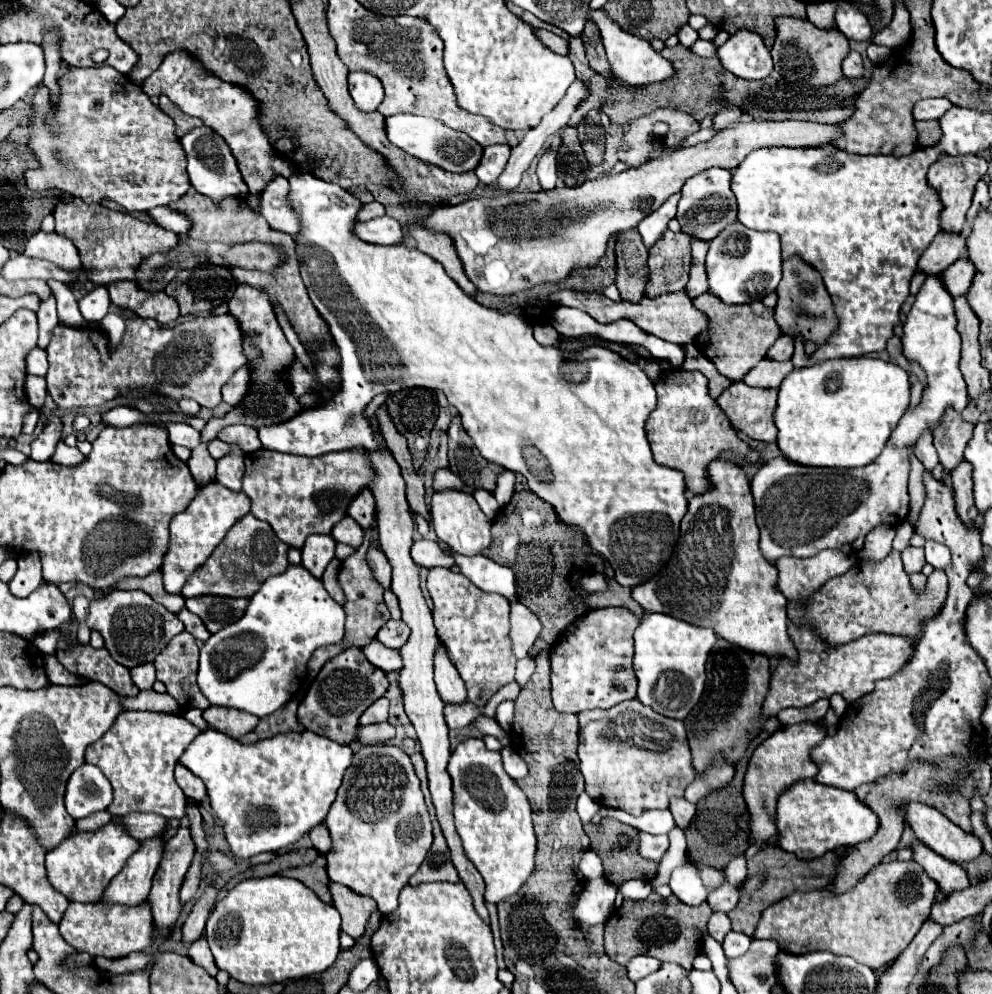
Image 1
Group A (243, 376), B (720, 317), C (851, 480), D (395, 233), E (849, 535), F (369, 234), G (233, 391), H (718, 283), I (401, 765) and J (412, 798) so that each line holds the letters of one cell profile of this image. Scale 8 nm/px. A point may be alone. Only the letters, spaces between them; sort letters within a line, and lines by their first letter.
A G
B
C E
D F
H
I J

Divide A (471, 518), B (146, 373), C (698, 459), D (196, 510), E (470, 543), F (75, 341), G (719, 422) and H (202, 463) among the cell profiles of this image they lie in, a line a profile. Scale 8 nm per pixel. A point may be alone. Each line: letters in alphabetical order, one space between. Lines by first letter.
A E
B F
C G
D
H

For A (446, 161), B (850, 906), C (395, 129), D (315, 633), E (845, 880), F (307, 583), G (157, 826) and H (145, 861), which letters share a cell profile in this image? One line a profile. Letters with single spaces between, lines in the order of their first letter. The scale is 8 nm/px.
A C
B
D F
E
G
H

